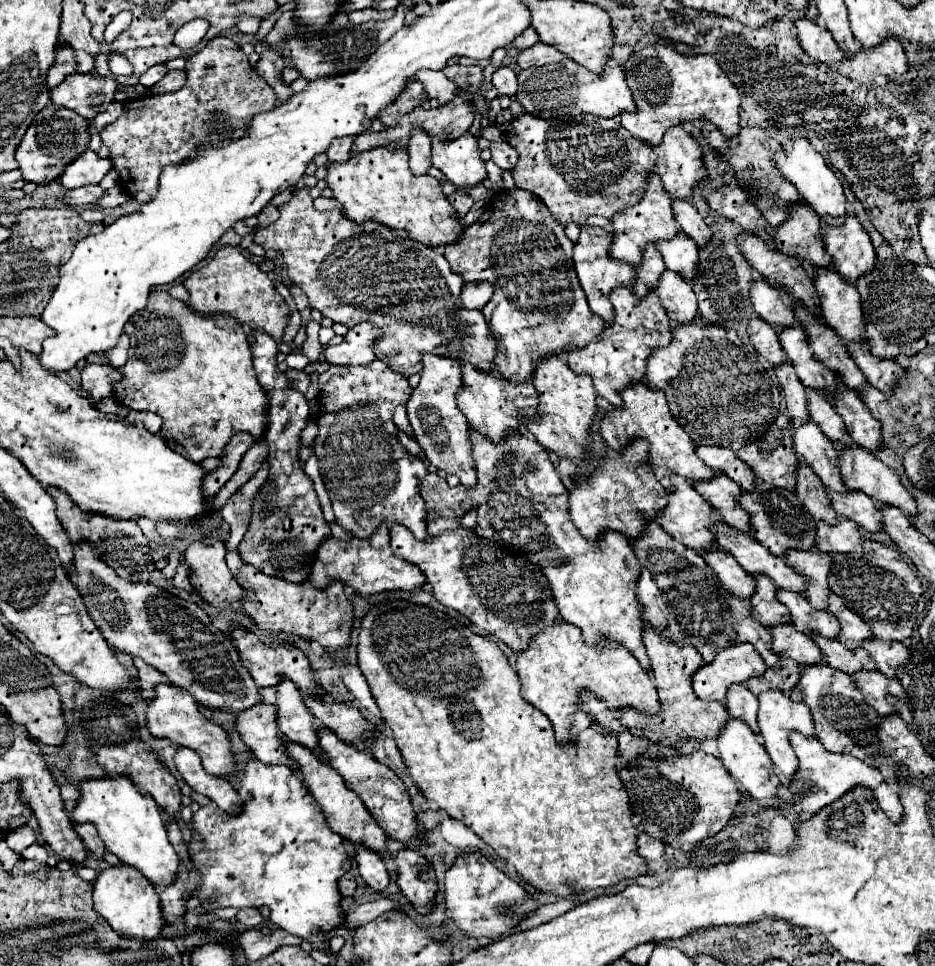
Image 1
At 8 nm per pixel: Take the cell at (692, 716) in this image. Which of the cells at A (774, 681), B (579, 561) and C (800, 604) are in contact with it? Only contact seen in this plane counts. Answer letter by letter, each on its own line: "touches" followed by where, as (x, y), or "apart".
A: apart
B: touches (645, 648)
C: apart

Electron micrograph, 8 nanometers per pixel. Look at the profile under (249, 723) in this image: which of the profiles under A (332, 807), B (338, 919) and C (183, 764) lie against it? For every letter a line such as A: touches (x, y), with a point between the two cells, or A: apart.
A: touches (291, 757)
B: touches (276, 764)
C: apart

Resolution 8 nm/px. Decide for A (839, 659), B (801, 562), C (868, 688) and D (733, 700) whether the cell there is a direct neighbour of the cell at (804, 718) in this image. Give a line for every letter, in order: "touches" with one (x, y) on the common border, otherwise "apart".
A: apart
B: apart
C: apart
D: touches (756, 716)

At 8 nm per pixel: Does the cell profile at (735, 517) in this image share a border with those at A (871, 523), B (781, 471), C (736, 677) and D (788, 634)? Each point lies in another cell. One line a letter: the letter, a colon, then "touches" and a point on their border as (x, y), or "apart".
A: apart
B: apart
C: apart
D: apart

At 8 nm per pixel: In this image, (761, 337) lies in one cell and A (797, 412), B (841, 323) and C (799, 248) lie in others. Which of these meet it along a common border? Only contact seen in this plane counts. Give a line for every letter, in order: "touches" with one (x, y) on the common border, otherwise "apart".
A: touches (780, 364)
B: apart
C: apart

